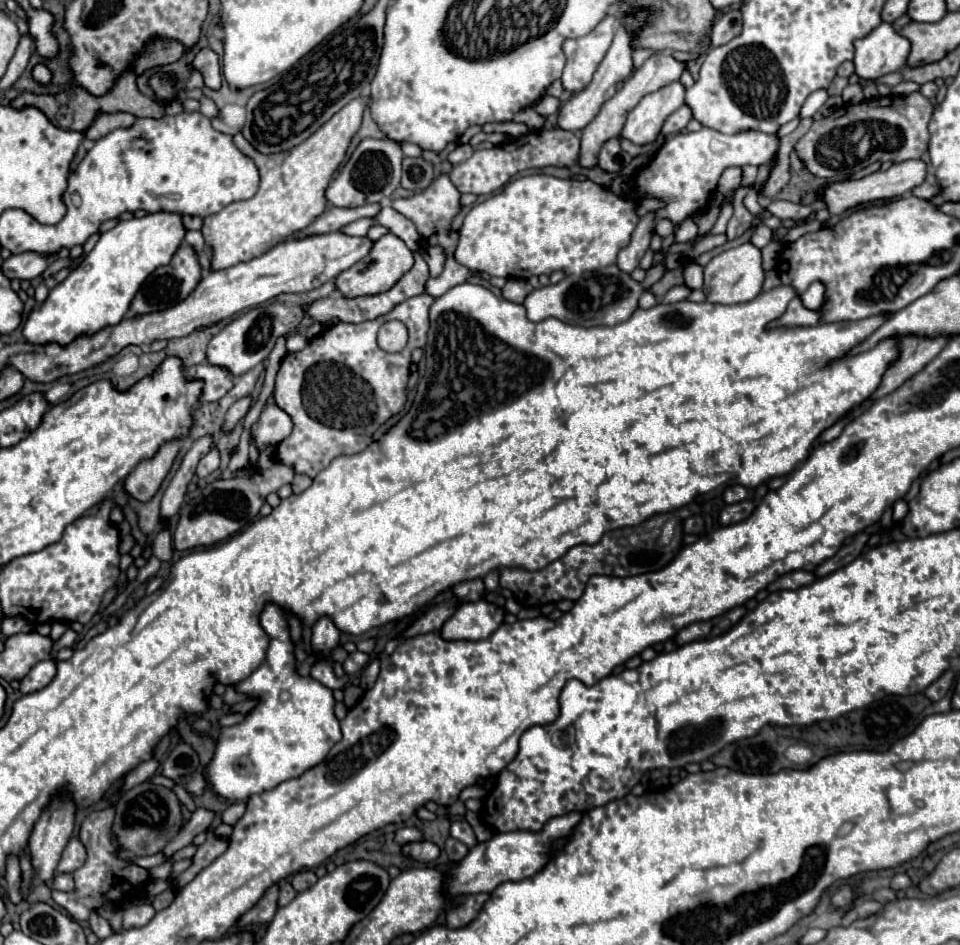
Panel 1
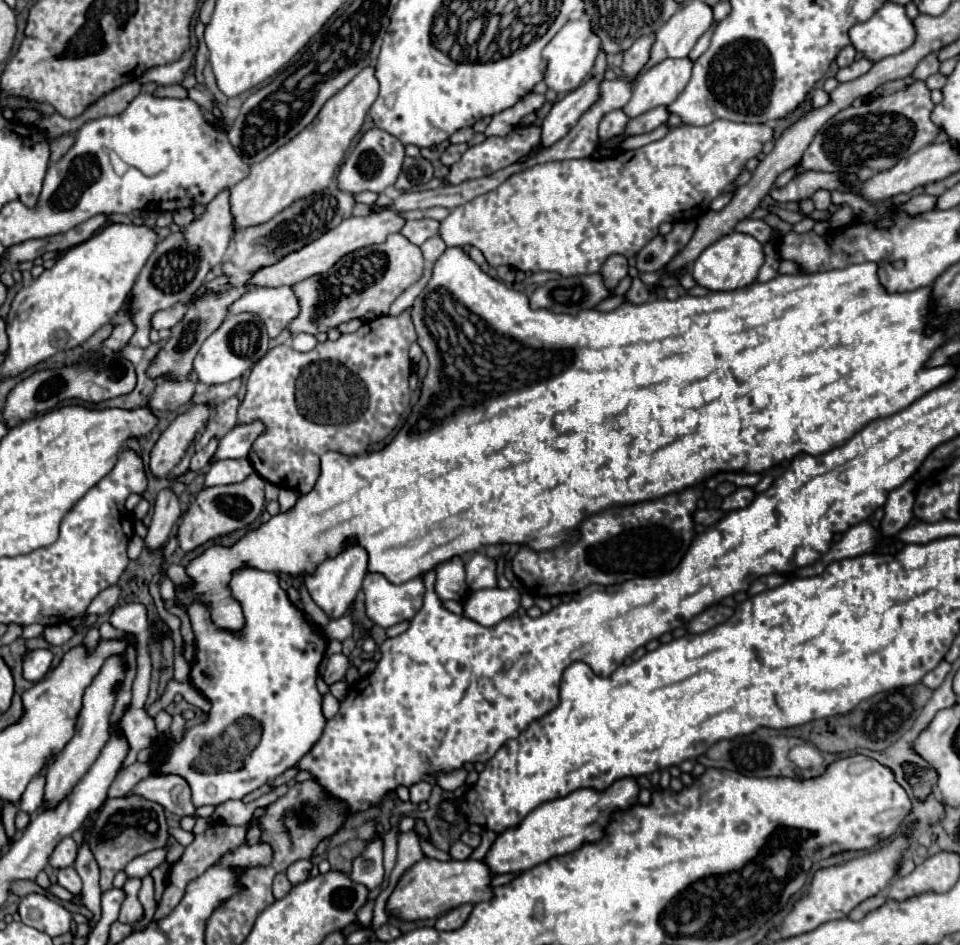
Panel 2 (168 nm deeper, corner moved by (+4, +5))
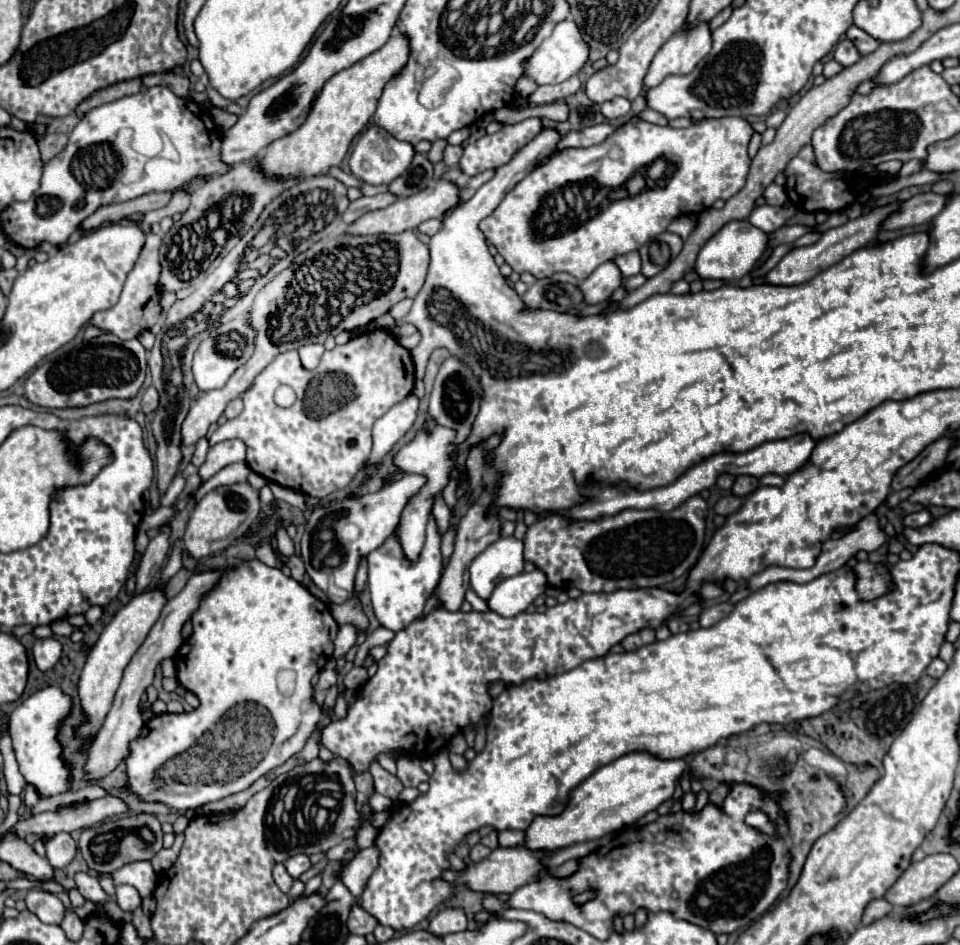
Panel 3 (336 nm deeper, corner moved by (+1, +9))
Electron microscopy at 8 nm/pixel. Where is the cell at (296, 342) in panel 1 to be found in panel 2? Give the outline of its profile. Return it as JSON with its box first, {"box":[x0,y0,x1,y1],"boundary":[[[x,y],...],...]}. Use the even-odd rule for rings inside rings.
{"box":[290,334,318,352],"boundary":[[[296,334],[296,336],[292,338],[292,342],[290,342],[290,346],[292,346],[294,350],[298,350],[298,352],[310,352],[316,344],[318,344],[316,338],[310,336],[310,334]]]}

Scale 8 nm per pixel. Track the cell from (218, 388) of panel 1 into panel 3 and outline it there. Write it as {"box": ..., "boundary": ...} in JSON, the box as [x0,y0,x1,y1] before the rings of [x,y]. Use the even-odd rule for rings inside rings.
{"box":[141,386,159,414],"boundary":[[[149,386],[149,388],[145,390],[145,394],[143,394],[141,408],[143,408],[145,414],[149,414],[149,412],[155,412],[157,406],[159,406],[159,394],[157,394],[157,390],[155,390],[153,386]]]}

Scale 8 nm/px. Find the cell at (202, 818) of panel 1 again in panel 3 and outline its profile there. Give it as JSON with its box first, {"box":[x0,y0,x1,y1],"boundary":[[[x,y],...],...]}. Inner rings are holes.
{"box":[113,860,155,896],"boundary":[[[147,860],[131,862],[113,872],[113,882],[131,884],[139,890],[141,896],[149,896],[155,890],[155,870],[153,870],[151,862],[147,862]]]}

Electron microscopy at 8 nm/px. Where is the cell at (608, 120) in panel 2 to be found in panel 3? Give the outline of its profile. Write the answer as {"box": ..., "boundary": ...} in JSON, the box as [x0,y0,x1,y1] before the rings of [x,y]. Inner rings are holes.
{"box":[601,98,631,120],"boundary":[[[615,98],[615,100],[609,100],[609,102],[603,102],[601,104],[601,114],[611,120],[611,118],[623,118],[627,116],[631,110],[631,102],[627,98]]]}

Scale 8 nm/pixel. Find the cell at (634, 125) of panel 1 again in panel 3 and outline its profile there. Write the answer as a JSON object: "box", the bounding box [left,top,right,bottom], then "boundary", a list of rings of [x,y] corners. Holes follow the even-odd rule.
{"box":[643,24,711,94],"boundary":[[[707,24],[675,32],[675,36],[671,36],[655,54],[647,76],[643,78],[643,94],[659,86],[671,74],[691,74],[693,68],[709,54],[709,50],[711,32]]]}

